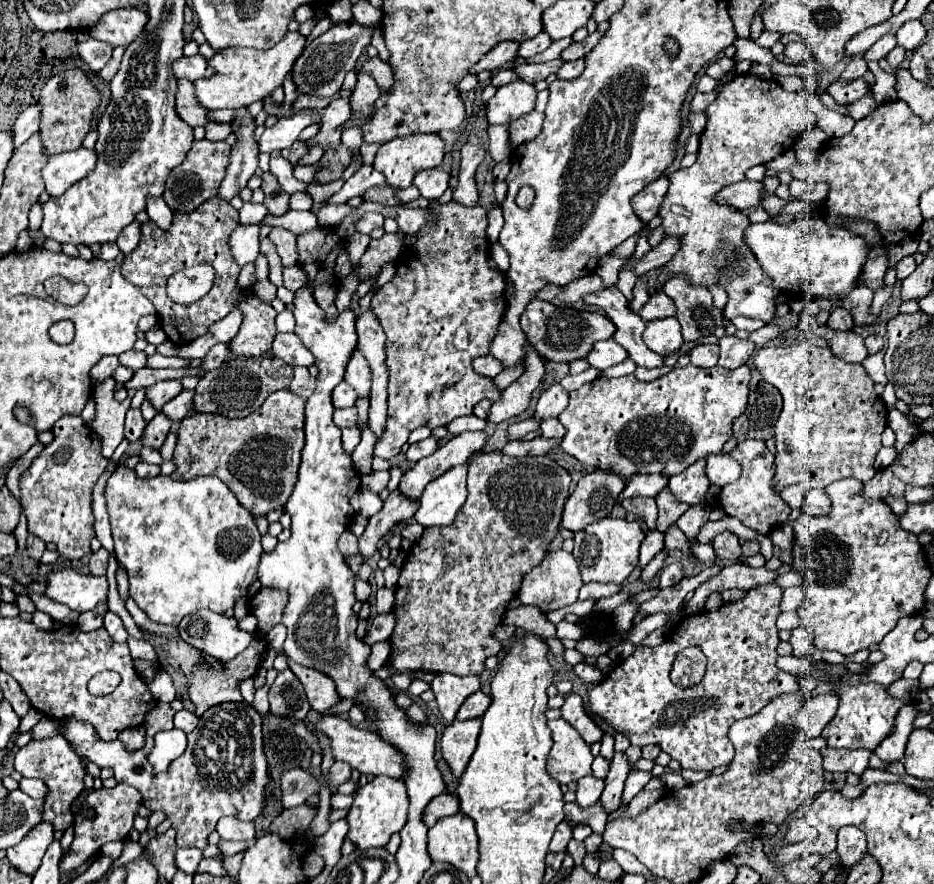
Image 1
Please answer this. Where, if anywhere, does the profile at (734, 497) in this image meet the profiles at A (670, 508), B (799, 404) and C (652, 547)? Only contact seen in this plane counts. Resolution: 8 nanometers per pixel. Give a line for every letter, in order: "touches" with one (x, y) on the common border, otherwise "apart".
A: apart
B: touches (774, 475)
C: apart

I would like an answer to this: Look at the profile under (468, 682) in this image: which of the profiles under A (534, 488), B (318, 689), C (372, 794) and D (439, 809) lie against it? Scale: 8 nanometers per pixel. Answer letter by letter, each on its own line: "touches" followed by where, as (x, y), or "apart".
A: touches (458, 675)
B: apart
C: apart
D: apart

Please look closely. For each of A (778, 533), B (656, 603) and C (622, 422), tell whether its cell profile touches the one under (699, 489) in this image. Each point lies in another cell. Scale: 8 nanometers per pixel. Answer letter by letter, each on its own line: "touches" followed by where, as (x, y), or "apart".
A: apart
B: apart
C: touches (687, 467)

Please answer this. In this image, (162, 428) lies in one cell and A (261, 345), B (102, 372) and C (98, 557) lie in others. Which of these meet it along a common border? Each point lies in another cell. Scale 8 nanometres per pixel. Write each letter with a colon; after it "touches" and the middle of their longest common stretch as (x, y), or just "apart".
A: apart
B: apart
C: apart

